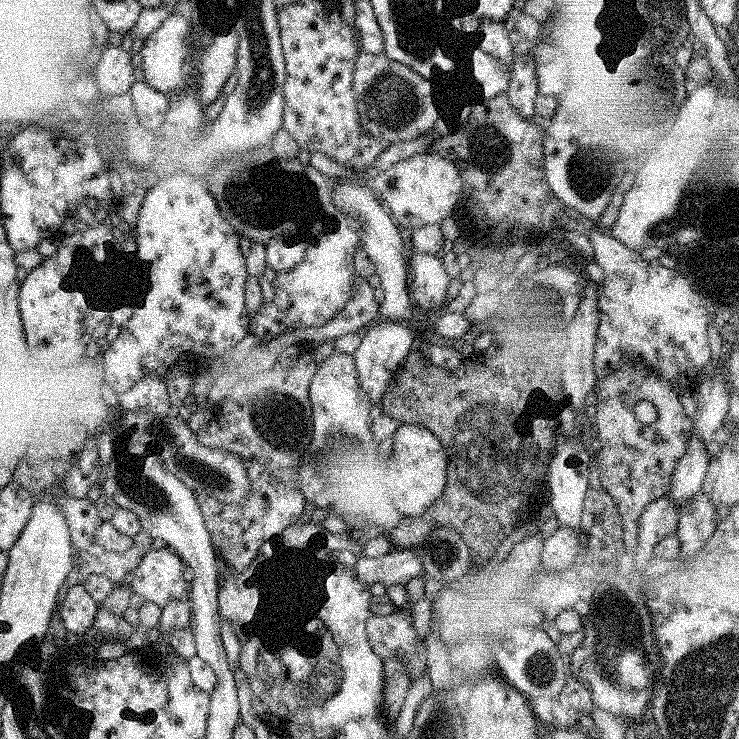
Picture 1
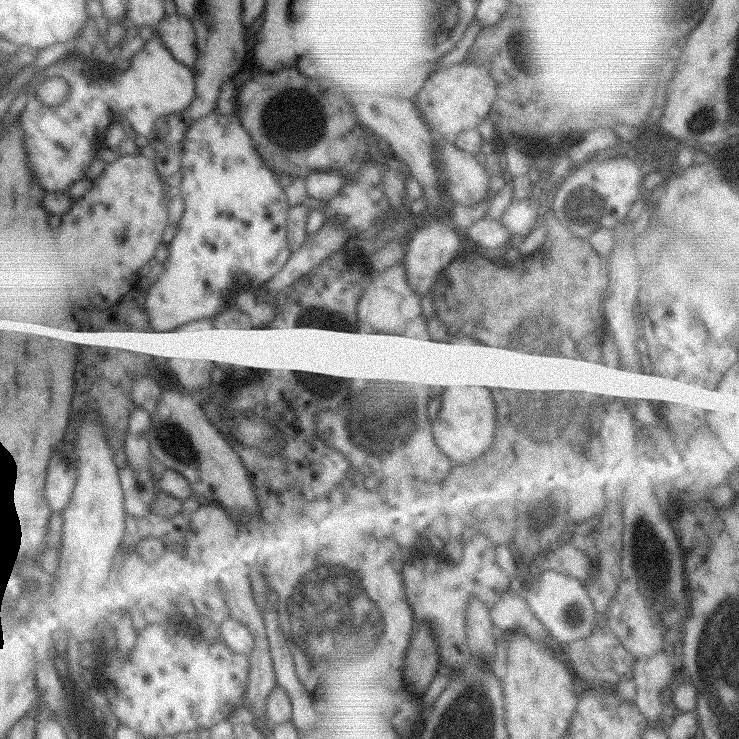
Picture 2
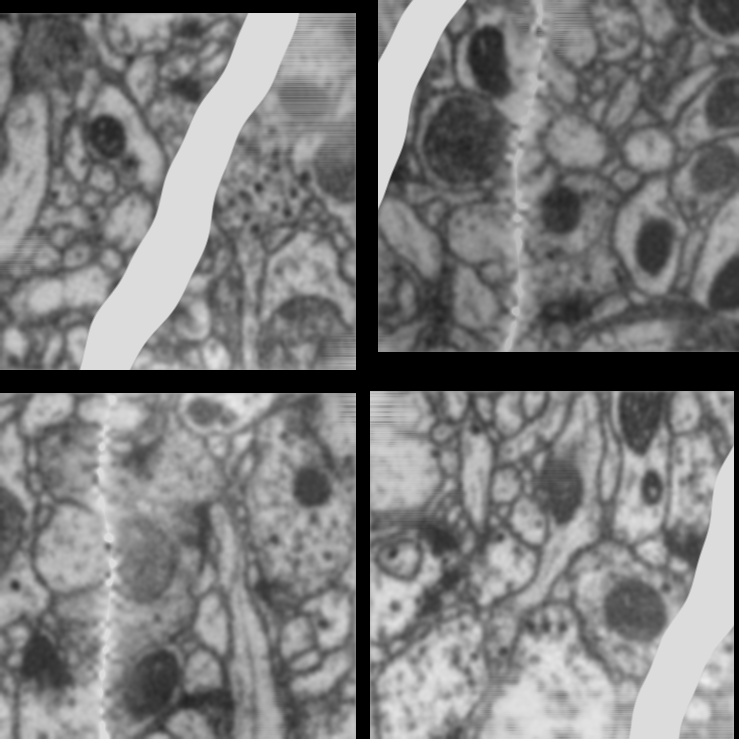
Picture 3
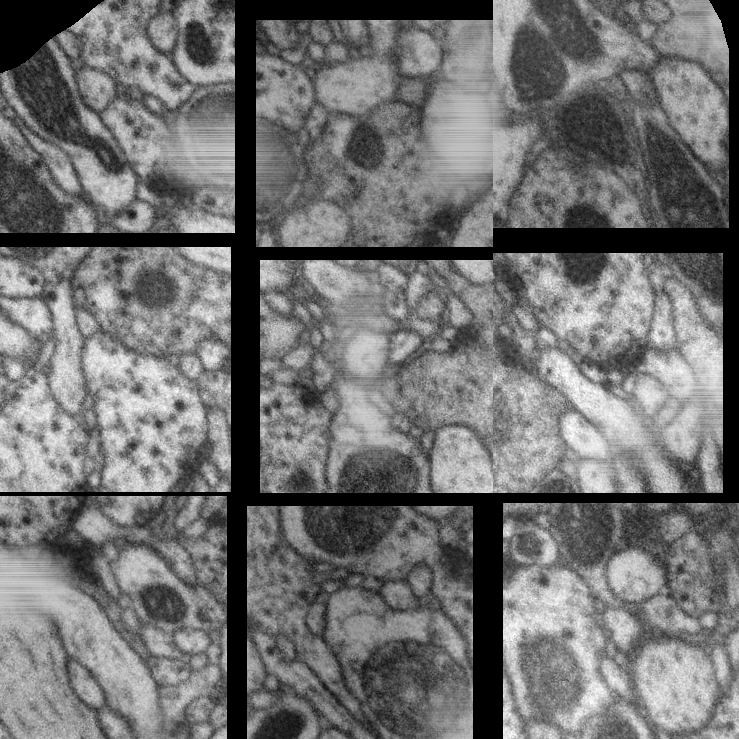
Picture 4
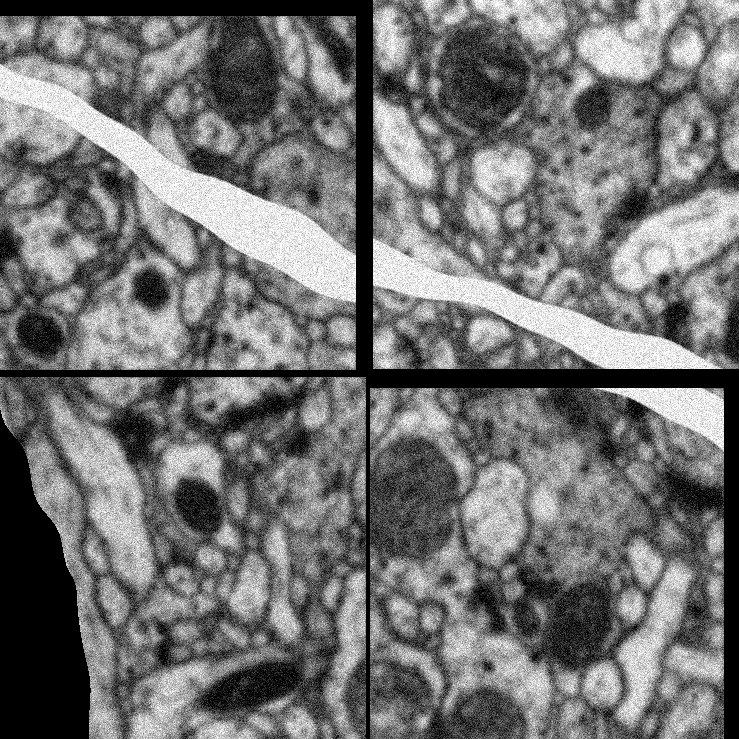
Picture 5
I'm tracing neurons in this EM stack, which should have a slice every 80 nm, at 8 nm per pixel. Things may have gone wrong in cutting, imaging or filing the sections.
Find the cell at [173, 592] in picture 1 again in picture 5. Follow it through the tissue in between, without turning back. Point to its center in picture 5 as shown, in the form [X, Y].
[249, 600]

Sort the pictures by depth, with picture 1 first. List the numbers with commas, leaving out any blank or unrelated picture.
1, 2, 3, 4, 5

